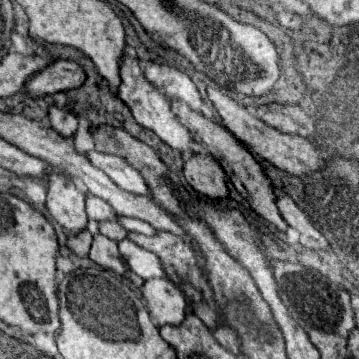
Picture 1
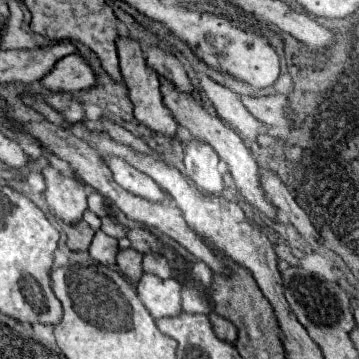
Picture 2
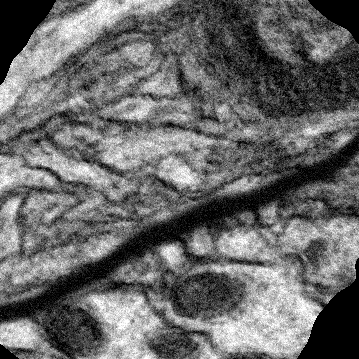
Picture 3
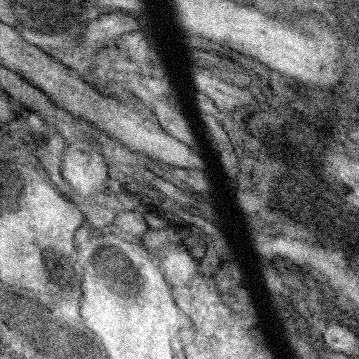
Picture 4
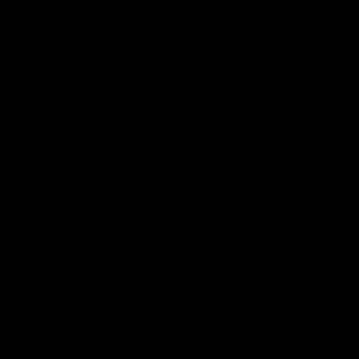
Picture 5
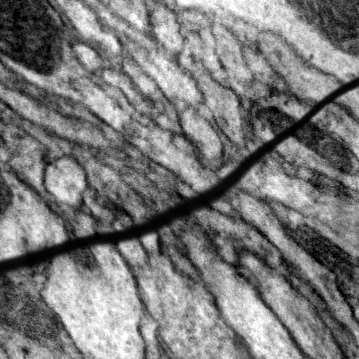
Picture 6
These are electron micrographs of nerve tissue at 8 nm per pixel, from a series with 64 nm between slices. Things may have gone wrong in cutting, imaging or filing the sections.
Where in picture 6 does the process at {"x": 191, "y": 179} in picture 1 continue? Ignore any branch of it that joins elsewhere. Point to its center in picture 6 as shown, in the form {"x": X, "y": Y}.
{"x": 198, "y": 129}

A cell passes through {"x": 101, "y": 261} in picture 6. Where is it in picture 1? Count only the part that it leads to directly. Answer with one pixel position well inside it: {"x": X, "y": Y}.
{"x": 115, "y": 352}

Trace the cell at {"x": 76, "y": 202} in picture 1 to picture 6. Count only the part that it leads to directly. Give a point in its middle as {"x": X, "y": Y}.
{"x": 65, "y": 178}

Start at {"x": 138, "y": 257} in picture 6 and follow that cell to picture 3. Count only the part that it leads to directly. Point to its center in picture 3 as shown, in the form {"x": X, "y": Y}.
{"x": 241, "y": 243}

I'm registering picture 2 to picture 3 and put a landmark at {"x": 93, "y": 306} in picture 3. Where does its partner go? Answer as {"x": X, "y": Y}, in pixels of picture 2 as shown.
{"x": 18, "y": 202}

